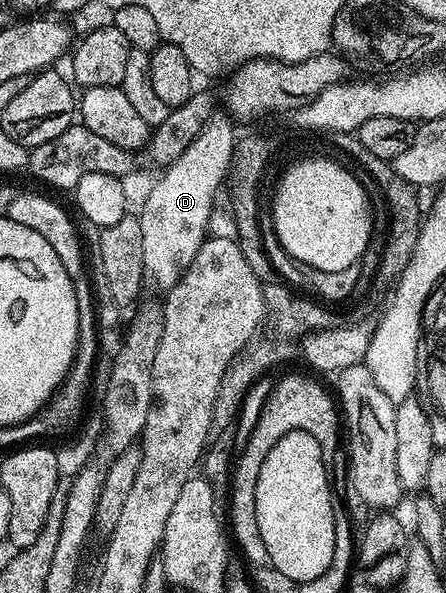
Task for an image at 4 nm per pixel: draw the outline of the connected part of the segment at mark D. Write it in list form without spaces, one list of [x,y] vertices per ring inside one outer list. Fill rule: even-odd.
[[[228,114],[210,115],[203,129],[199,129],[195,141],[191,141],[180,157],[160,172],[161,180],[150,189],[145,204],[139,210],[145,277],[161,293],[167,293],[179,282],[207,238],[205,230],[213,215],[213,198],[217,195],[217,186],[226,182],[229,169],[233,166],[233,126],[234,120]]]

